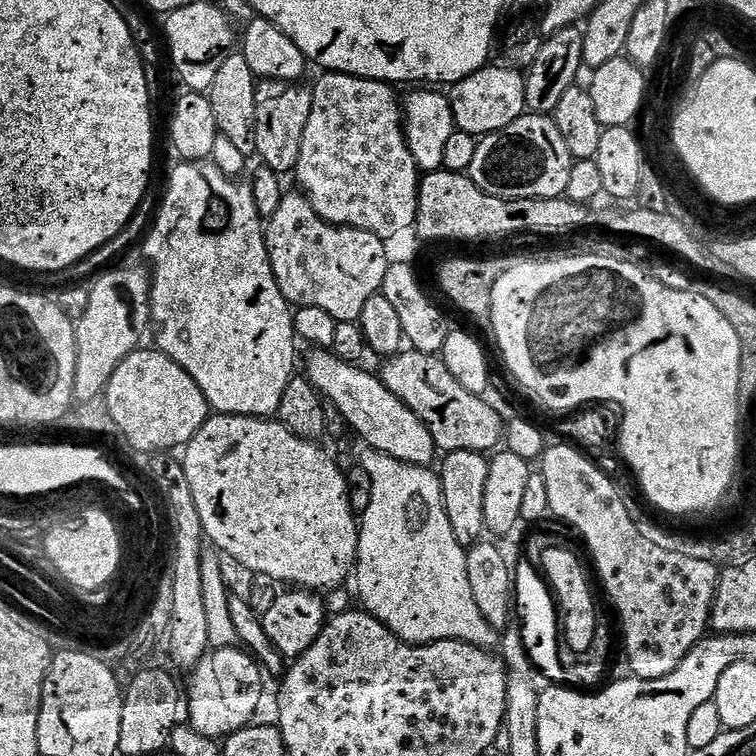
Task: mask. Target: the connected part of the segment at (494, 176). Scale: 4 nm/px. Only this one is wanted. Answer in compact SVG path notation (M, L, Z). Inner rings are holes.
M519 116L503 132L492 132L478 143L478 151L474 153L474 162L470 162L467 175L486 194L503 200L541 200L542 198L558 198L568 191L570 170L574 161L570 150L566 150L566 142L562 142L562 134L558 134L558 126L551 116Z

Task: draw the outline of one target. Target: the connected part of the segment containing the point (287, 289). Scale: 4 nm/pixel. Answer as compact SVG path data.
M288 192L283 195L278 210L265 223L264 241L278 288L289 304L296 308L321 307L340 323L359 321L368 298L383 289L390 267L386 250L388 246L384 240L376 234L370 234L369 231L326 223L310 205L307 196L301 192Z

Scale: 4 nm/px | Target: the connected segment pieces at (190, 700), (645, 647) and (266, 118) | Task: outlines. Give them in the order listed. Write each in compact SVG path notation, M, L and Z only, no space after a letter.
M233 646L205 653L191 671L190 686L186 688L188 723L206 737L222 740L244 727L249 727L264 694L264 674L249 653Z
M556 443L560 444L554 445L553 448L552 445L545 447L543 456L538 461L538 474L546 482L546 491L550 497L550 513L553 517L557 516L562 523L569 524L584 539L584 544L588 547L588 552L592 555L593 562L596 563L596 572L600 575L600 580L604 583L604 588L608 591L608 596L612 599L612 604L616 607L617 614L620 615L620 628L624 631L624 648L628 651L628 664L632 667L631 675L638 680L666 678L666 674L678 670L682 658L686 658L686 654L690 654L690 650L694 650L694 646L698 646L698 642L709 635L712 623L712 607L716 597L716 587L720 584L721 569L708 561L690 558L689 555L685 554L676 554L672 550L662 550L661 547L654 546L653 543L642 538L641 534L638 534L637 527L634 526L633 519L630 518L627 499L624 496L620 497L620 492L616 489L615 482L603 472L605 469L601 465L594 463L590 457L584 455L579 448L571 443Z
M260 80L256 85L256 156L280 174L295 173L298 154L302 154L302 134L306 134L312 105L312 88L304 86L277 80Z

